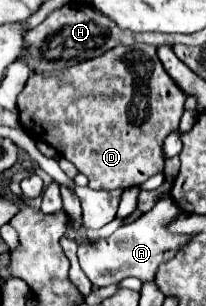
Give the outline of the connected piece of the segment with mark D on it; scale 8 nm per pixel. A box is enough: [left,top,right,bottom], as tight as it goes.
[18,45,186,191]

